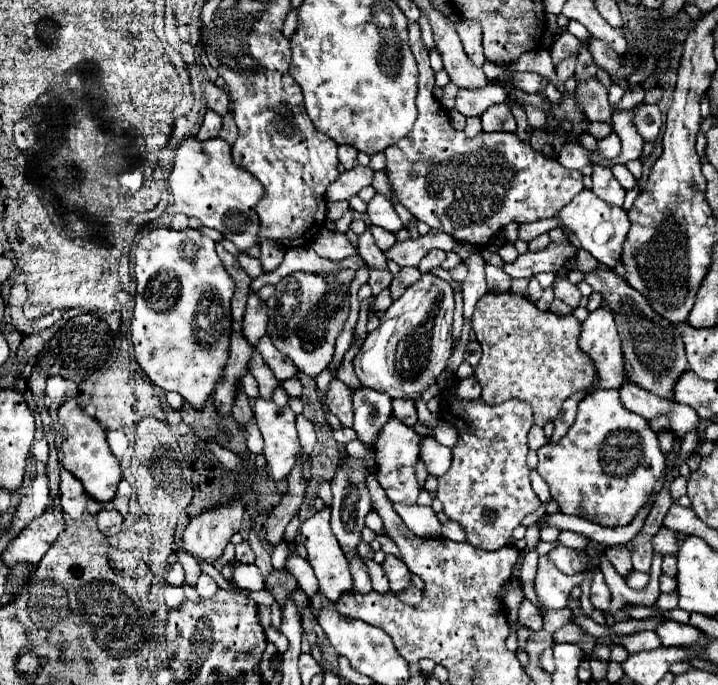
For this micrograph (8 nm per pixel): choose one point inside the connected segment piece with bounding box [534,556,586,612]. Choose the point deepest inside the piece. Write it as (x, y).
(552, 587)

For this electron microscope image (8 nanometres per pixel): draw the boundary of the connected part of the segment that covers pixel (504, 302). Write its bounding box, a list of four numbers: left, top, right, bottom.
[472,292,598,426]

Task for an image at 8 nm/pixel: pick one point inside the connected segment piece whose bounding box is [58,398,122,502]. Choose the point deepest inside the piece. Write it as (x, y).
(85, 453)

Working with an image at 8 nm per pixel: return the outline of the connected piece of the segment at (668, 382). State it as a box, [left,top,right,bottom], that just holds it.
[586,268,688,400]

